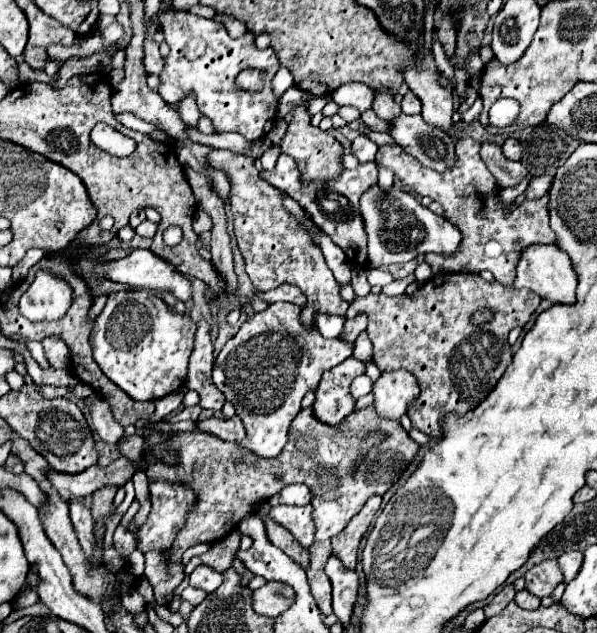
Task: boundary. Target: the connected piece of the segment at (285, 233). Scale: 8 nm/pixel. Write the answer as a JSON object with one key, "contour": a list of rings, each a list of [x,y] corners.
{"contour":[[[214,150],[208,160],[214,166],[222,166],[230,174],[230,210],[234,218],[234,234],[246,260],[246,274],[250,276],[252,284],[260,290],[276,288],[282,282],[296,284],[308,298],[308,304],[302,310],[302,322],[308,326],[314,326],[316,312],[344,316],[348,302],[342,302],[340,286],[328,268],[320,246],[314,242],[306,224],[284,208],[284,198],[288,198],[288,194],[264,182],[252,164],[252,158],[228,150]]]}

